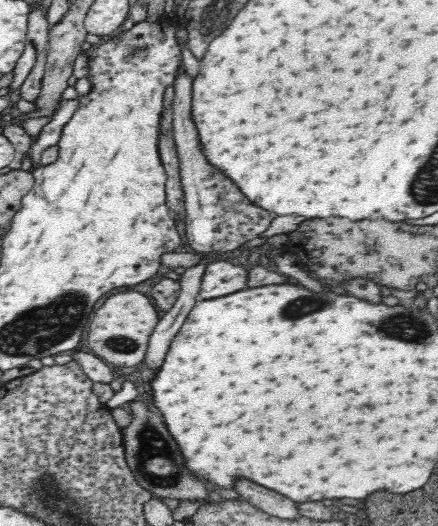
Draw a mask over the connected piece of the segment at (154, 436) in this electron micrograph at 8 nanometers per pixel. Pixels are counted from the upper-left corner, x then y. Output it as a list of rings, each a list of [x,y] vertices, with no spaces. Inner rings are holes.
[[[140,399],[130,401],[129,408],[131,423],[125,429],[121,429],[121,432],[124,459],[136,482],[160,499],[176,499],[179,503],[208,504],[206,487],[200,480],[196,480],[190,474],[190,470],[184,466],[184,458],[180,457],[180,449],[176,447],[176,441],[172,441],[172,436],[166,431],[162,417],[150,411],[150,407]]]

